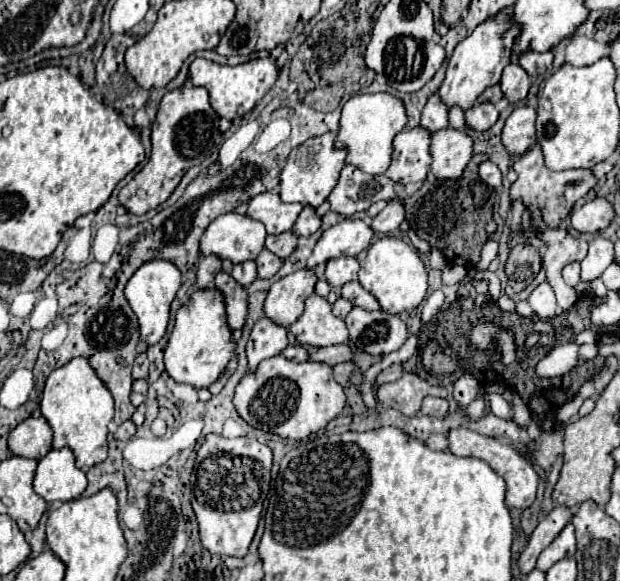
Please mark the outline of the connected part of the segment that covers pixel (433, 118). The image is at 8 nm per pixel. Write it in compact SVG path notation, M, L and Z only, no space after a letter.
M433 94L421 112L423 128L431 128L431 134L435 134L439 128L445 128L447 126L447 110L449 110L449 106L439 98L439 94Z

